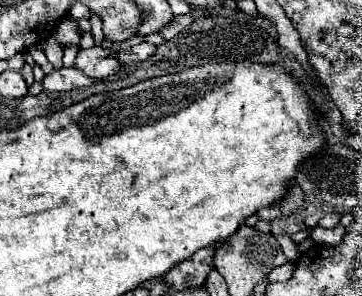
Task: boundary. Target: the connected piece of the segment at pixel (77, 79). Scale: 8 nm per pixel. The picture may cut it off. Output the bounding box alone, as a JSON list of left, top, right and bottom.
[43,68,97,92]

